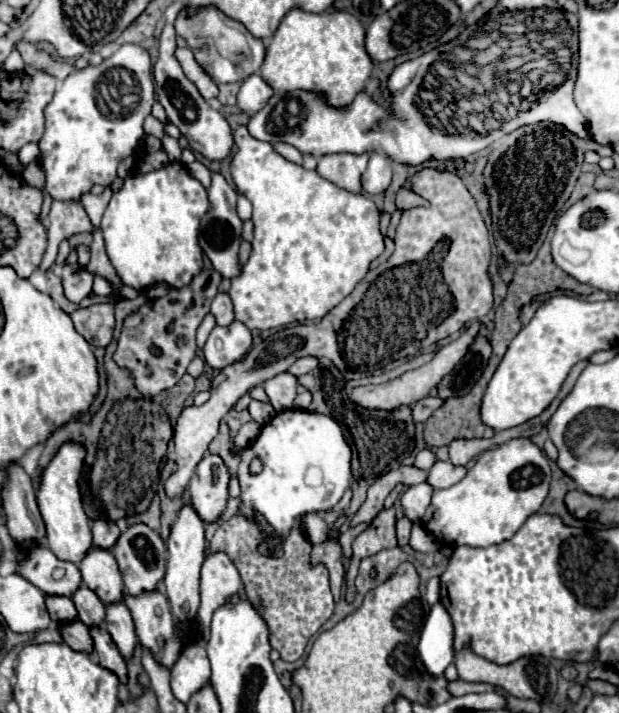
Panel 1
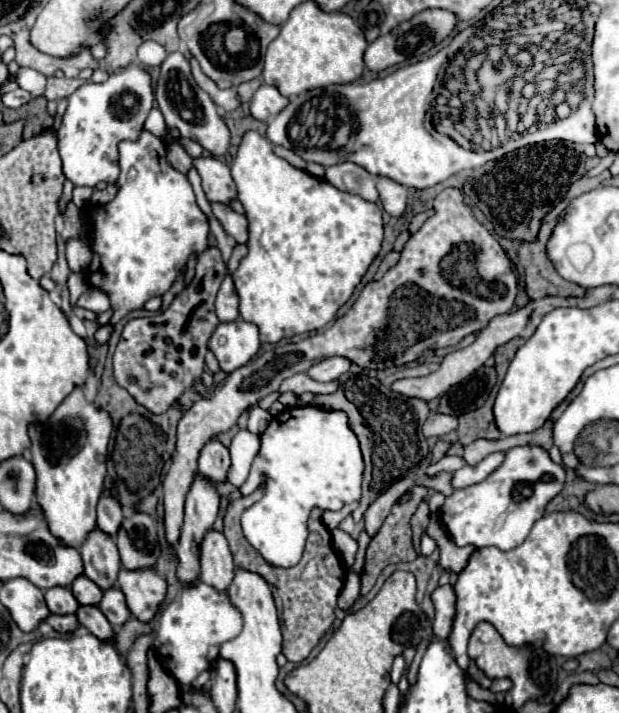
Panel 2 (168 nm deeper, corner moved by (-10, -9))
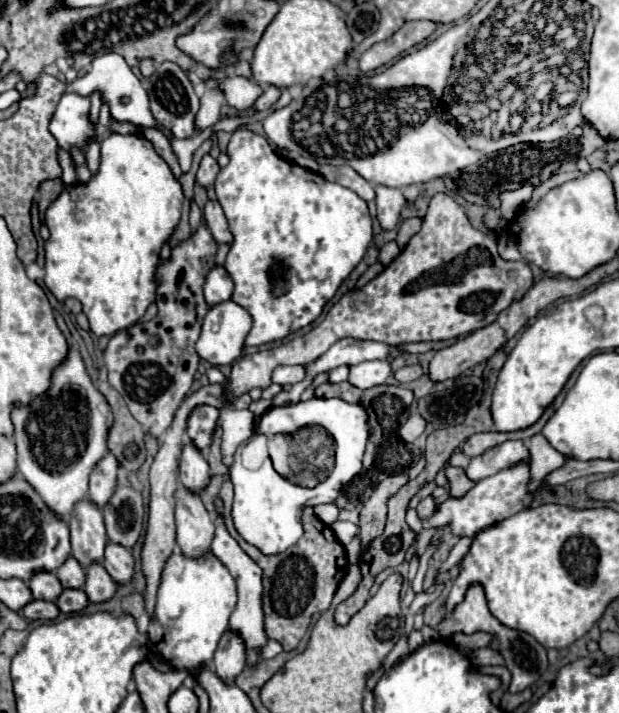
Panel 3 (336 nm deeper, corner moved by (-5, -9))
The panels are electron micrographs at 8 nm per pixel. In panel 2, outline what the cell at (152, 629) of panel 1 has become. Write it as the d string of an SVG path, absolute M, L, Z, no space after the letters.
M122 569L118 575L118 587L126 595L130 613L142 623L152 621L166 601L166 581L162 581L154 569Z

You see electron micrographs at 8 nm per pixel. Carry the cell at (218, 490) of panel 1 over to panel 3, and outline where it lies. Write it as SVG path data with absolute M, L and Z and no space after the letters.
M197 405L187 417L187 437L193 439L197 449L211 445L211 433L215 431L219 419L219 409L211 405Z

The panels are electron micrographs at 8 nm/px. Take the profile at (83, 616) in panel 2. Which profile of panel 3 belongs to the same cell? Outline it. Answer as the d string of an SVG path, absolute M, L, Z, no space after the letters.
M63 589L63 593L57 597L59 611L81 611L87 605L87 595L83 589Z

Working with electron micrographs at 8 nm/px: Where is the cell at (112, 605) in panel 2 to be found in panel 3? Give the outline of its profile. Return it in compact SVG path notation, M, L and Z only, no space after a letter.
M93 563L85 569L85 593L89 597L89 601L99 603L105 599L111 599L115 595L115 581L109 577L107 569L101 563Z

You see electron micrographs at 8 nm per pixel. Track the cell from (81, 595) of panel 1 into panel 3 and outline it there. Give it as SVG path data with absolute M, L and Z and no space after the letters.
M67 557L67 561L55 571L55 575L59 577L63 587L81 589L85 585L85 571L75 557Z

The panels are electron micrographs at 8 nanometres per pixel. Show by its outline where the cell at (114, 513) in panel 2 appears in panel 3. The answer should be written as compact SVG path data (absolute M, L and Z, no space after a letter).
M107 451L105 457L101 457L101 461L93 467L93 473L89 477L89 499L99 507L107 505L109 497L113 495L117 483L117 467L119 461L111 451Z

